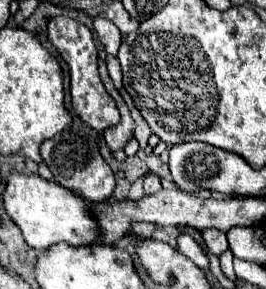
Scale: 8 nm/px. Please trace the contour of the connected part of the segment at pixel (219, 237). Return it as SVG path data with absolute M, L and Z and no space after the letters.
M208 228L208 230L202 232L202 238L204 238L208 250L210 250L212 254L216 254L216 256L220 256L220 254L228 248L228 238L226 238L226 234L224 234L222 230Z

